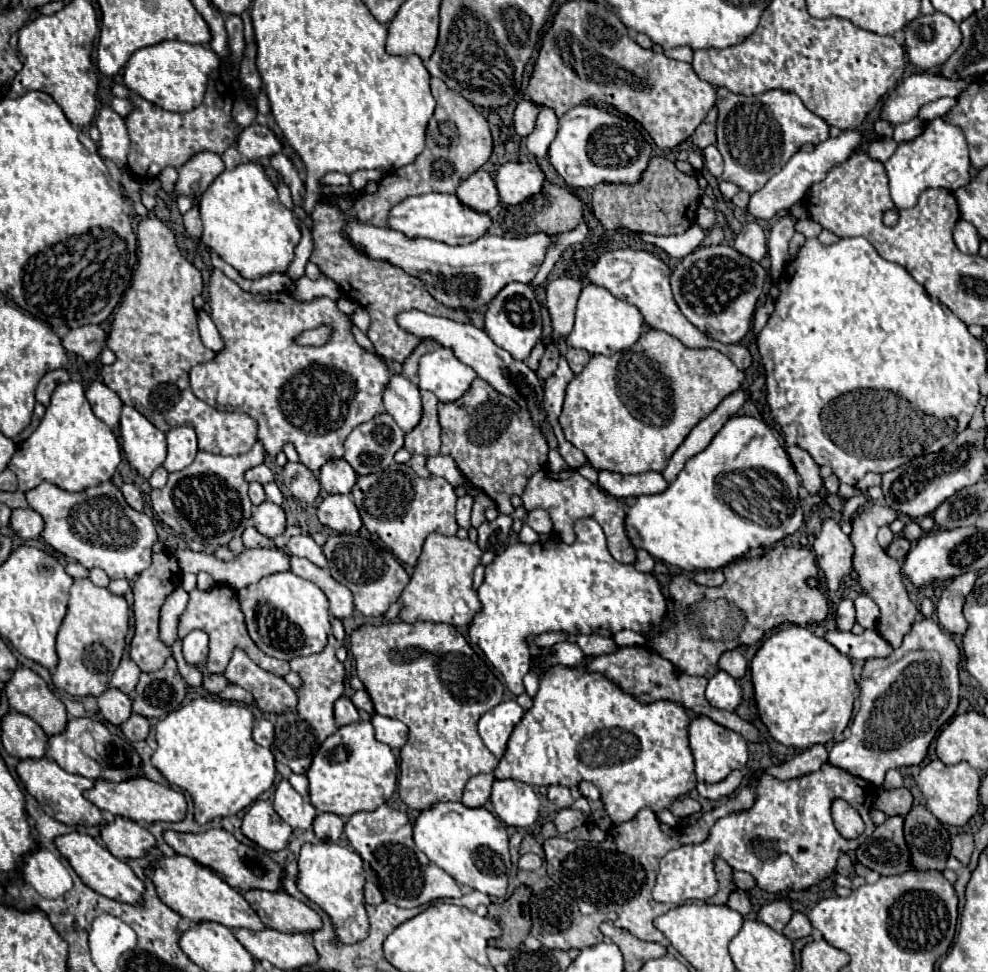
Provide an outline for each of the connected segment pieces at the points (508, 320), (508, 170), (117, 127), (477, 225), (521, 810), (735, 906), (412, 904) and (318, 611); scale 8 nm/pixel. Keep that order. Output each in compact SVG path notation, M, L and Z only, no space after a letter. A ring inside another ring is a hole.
M520 282L506 286L506 290L502 290L502 294L498 294L498 298L494 298L486 310L484 330L498 348L504 348L516 360L526 360L536 342L542 338L542 308L534 296L534 290Z
M506 162L498 168L494 182L500 200L514 206L542 190L544 174L536 162Z
M104 106L96 118L96 126L100 130L100 154L116 162L120 168L126 168L130 138L124 118L118 116L110 106Z
M422 194L406 198L404 202L396 204L388 214L388 228L398 230L406 236L422 236L432 238L444 244L466 244L474 242L474 238L480 238L488 232L492 220L488 214L478 214L458 202L454 194Z
M498 780L492 786L492 804L506 826L528 828L540 816L540 798L532 786L516 780Z
M736 890L736 892L732 892L732 894L730 894L728 906L730 906L732 910L736 910L736 912L744 914L744 916L752 912L752 904L750 904L750 898L748 898L748 894L746 894L746 892L742 892L742 890Z
M382 804L374 812L358 812L354 814L344 832L350 840L350 846L370 864L370 868L378 876L378 886L386 902L398 908L416 908L440 898L460 898L460 886L456 880L434 866L424 852L414 846L412 838L412 822L406 812L400 812L388 804Z
M280 572L238 590L238 600L246 616L248 634L264 654L278 660L292 660L324 650L330 634L328 598L314 582Z

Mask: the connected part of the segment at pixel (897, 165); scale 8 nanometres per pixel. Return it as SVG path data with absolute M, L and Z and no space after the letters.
M936 118L926 124L924 132L916 140L898 144L892 158L884 162L884 168L888 174L890 198L896 208L912 208L926 188L946 188L954 192L970 182L970 158L966 138L962 130L958 130L958 126Z

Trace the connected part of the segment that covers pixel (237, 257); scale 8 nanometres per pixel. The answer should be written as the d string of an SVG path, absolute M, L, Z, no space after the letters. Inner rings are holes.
M254 162L224 170L208 186L200 202L200 218L204 224L202 242L244 278L286 272L294 258L294 248L300 242L300 228L294 214L280 204L276 188L264 174L262 166Z

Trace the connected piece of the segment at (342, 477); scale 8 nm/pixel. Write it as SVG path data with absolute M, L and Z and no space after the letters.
M330 460L320 468L318 480L328 494L350 494L358 474L354 474L346 460Z

